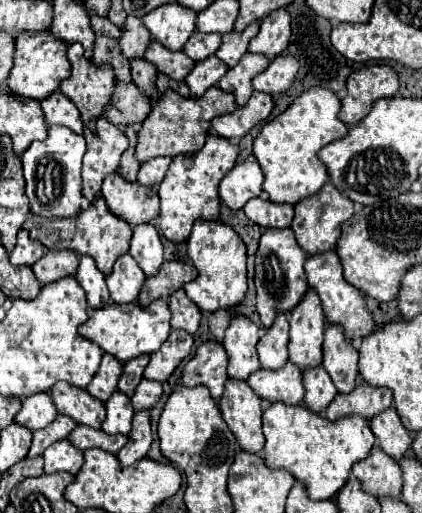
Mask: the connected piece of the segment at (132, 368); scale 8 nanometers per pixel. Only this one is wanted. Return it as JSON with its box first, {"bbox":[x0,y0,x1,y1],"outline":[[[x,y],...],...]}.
{"bbox":[118,357,150,397],"outline":[[[136,357],[136,361],[126,361],[126,363],[124,363],[124,373],[122,373],[120,381],[118,381],[118,389],[120,389],[122,393],[126,393],[128,397],[134,393],[136,385],[140,383],[142,371],[144,371],[144,367],[148,365],[148,359],[150,359],[150,357]]]}

